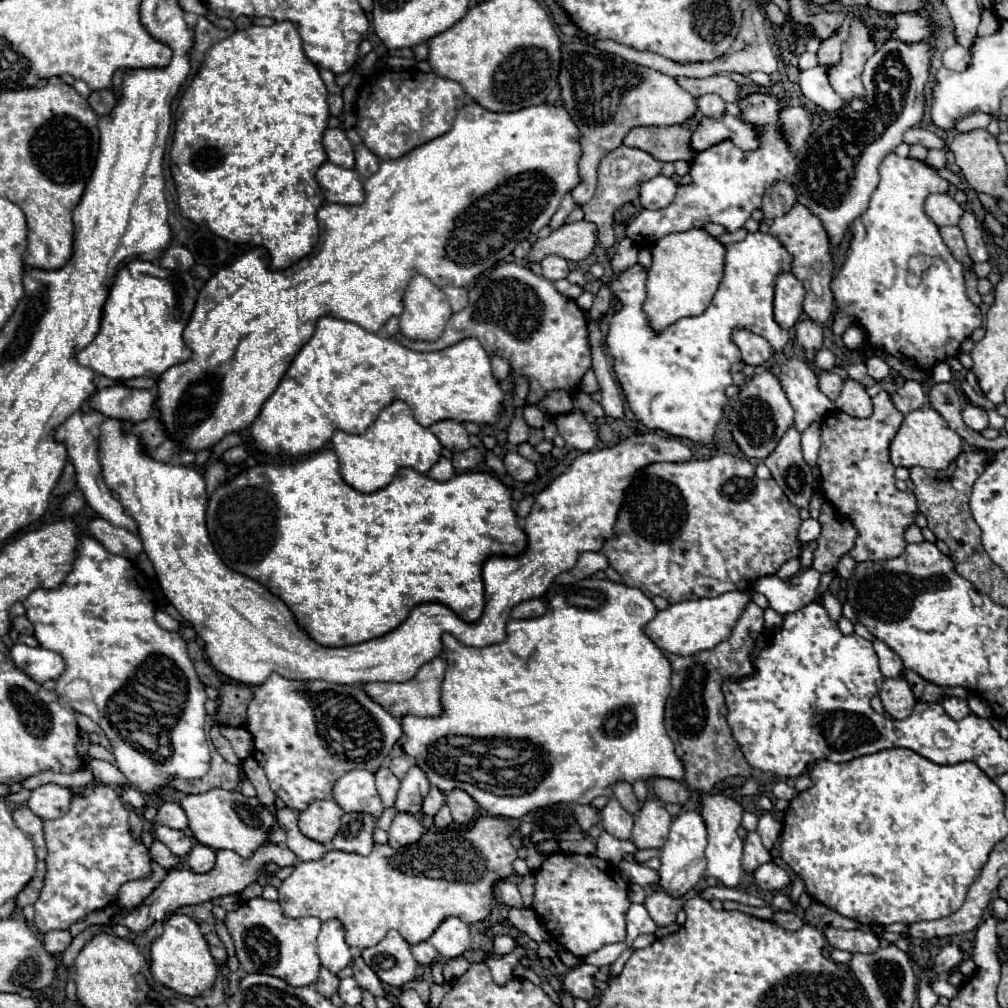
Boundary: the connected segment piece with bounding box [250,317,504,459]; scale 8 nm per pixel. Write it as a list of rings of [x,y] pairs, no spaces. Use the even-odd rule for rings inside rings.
[[[320,317],[312,339],[292,359],[276,391],[250,427],[256,449],[288,459],[324,447],[334,431],[362,435],[392,401],[404,401],[422,427],[454,419],[492,425],[504,395],[478,339],[464,339],[442,351],[418,353],[402,343],[336,317]]]

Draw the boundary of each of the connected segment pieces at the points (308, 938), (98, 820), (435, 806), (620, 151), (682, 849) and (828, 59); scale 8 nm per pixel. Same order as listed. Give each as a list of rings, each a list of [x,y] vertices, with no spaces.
[[[256,897],[240,905],[236,911],[230,911],[224,923],[232,935],[242,971],[276,975],[294,987],[306,987],[318,981],[320,961],[316,937],[322,925],[318,917],[288,919],[282,915],[282,909],[276,901]]]
[[[96,785],[84,795],[72,797],[66,815],[44,821],[44,837],[48,847],[44,889],[34,903],[34,927],[40,933],[68,929],[74,921],[96,909],[112,905],[122,883],[150,875],[148,849],[132,839],[128,825],[128,809],[112,787]]]
[[[430,787],[430,793],[426,795],[424,805],[422,805],[422,813],[434,817],[434,815],[440,811],[440,807],[444,805],[444,799],[446,799],[446,797],[444,797],[442,791],[438,791],[436,787]]]
[[[620,145],[618,149],[610,151],[598,165],[598,187],[594,197],[580,205],[584,211],[584,219],[594,223],[598,227],[598,245],[608,249],[614,245],[614,231],[612,231],[612,223],[614,223],[614,213],[618,207],[622,207],[628,201],[634,201],[634,197],[638,197],[638,189],[640,183],[656,177],[662,169],[662,163],[658,159],[654,159],[650,153],[642,151],[642,149],[634,149],[634,147],[626,147]]]
[[[698,811],[680,813],[670,827],[670,835],[664,847],[660,849],[662,855],[660,855],[660,869],[658,869],[658,887],[676,899],[686,895],[706,873],[708,865],[706,865],[704,849],[706,849],[706,827],[700,813]]]
[[[852,15],[846,17],[846,21],[842,23],[842,29],[840,29],[840,33],[838,33],[836,37],[830,37],[830,39],[826,39],[826,41],[820,43],[820,49],[818,49],[818,63],[820,63],[822,67],[832,69],[832,67],[836,67],[836,65],[840,63],[840,47],[842,47],[842,43],[844,43],[846,37],[848,37],[850,19],[852,19]]]

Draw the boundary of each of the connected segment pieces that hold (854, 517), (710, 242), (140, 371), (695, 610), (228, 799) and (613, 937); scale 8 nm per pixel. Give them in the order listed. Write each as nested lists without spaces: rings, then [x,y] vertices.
[[[880,391],[876,397],[872,397],[872,405],[874,405],[872,415],[864,417],[864,419],[850,417],[842,411],[830,413],[822,421],[822,447],[820,447],[820,455],[818,455],[824,495],[834,505],[836,513],[844,515],[858,531],[856,545],[850,549],[850,555],[854,557],[854,561],[880,561],[880,559],[898,557],[906,549],[904,529],[906,529],[906,525],[914,523],[914,513],[918,511],[914,495],[896,489],[894,465],[890,463],[890,455],[888,455],[888,445],[890,445],[894,433],[898,431],[904,415],[892,405],[886,391]]]
[[[692,227],[684,233],[668,233],[652,247],[652,265],[646,281],[644,311],[650,325],[662,331],[682,317],[700,315],[710,305],[720,279],[724,277],[724,245],[706,229]]]
[[[134,259],[118,271],[102,309],[100,331],[76,359],[80,365],[110,377],[156,377],[178,363],[186,363],[192,353],[182,341],[182,331],[190,321],[198,291],[194,277],[186,271],[162,269],[156,263]]]
[[[730,591],[712,599],[694,599],[694,601],[680,601],[674,605],[668,605],[664,611],[658,611],[656,617],[644,625],[646,637],[660,647],[664,653],[676,653],[676,655],[694,655],[704,649],[712,649],[720,641],[724,641],[734,623],[738,621],[742,609],[750,601],[750,593],[738,593]]]
[[[210,789],[200,795],[186,795],[180,807],[188,815],[188,827],[192,829],[198,843],[218,851],[230,849],[242,857],[250,857],[258,845],[266,843],[268,831],[274,827],[276,817],[256,797],[244,797],[240,791]]]
[[[550,853],[534,877],[532,909],[564,949],[582,959],[604,945],[626,939],[626,913],[630,907],[628,883],[614,865],[596,855]]]

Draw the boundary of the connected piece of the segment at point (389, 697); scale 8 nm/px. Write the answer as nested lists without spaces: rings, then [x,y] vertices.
[[[434,657],[432,661],[424,663],[410,681],[404,681],[404,683],[366,683],[366,685],[362,685],[362,689],[370,699],[374,699],[378,705],[382,705],[396,719],[404,717],[404,715],[434,717],[434,715],[442,713],[440,683],[444,677],[444,669],[446,669],[444,657]]]

